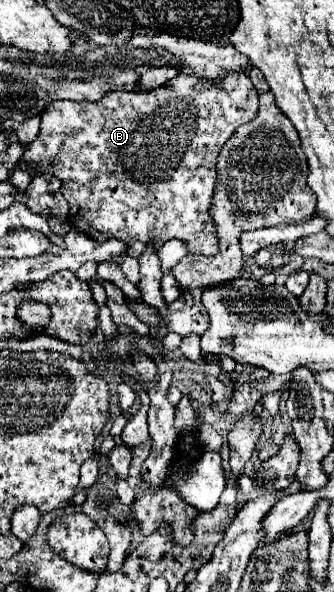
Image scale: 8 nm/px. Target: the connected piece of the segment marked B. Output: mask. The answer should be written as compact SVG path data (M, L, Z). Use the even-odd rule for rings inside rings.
M240 72L228 74L226 80L220 84L220 88L214 88L210 82L206 84L206 82L198 80L198 76L178 74L176 78L172 78L162 88L142 92L142 94L136 94L136 92L108 92L98 102L58 100L58 102L50 104L40 114L40 118L42 118L40 134L32 144L28 144L28 150L24 152L24 160L34 162L38 166L40 174L54 174L54 176L58 176L62 180L62 196L70 204L68 220L70 220L70 224L74 224L76 230L88 232L88 236L92 236L92 240L116 238L116 240L124 240L124 244L132 244L132 242L148 244L148 240L156 240L156 246L162 246L166 240L176 238L176 240L186 242L188 252L212 256L212 254L216 254L220 250L220 242L218 242L218 236L216 236L216 226L214 226L214 220L210 216L210 206L212 206L212 196L214 196L214 182L216 182L216 158L218 158L222 146L226 144L226 140L236 132L236 128L240 128L242 124L248 124L248 120L254 120L256 112L258 112L258 92L252 86L250 78L240 76Z

